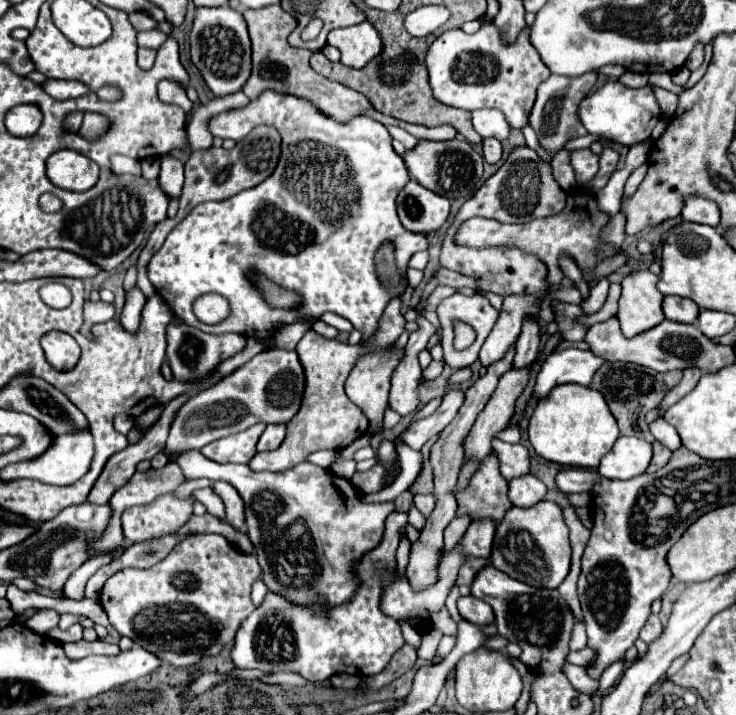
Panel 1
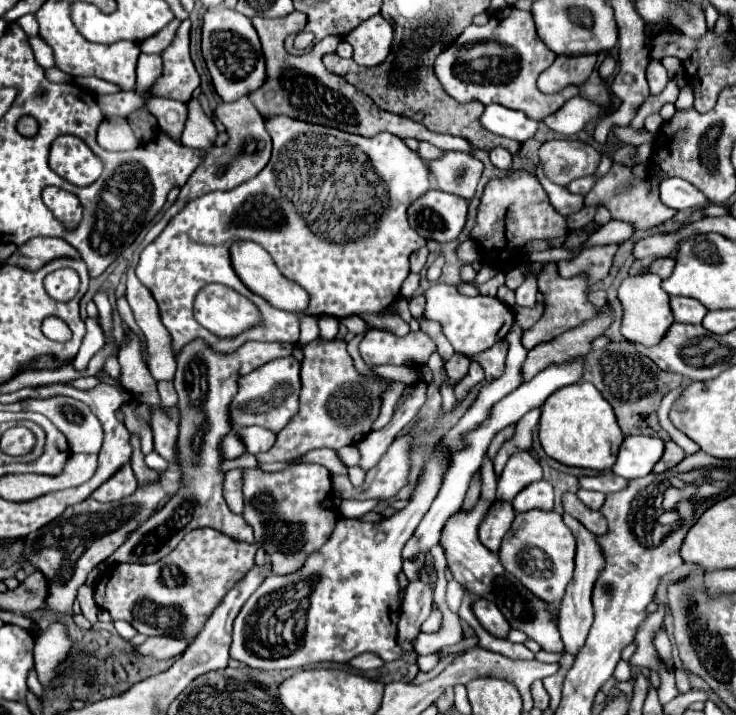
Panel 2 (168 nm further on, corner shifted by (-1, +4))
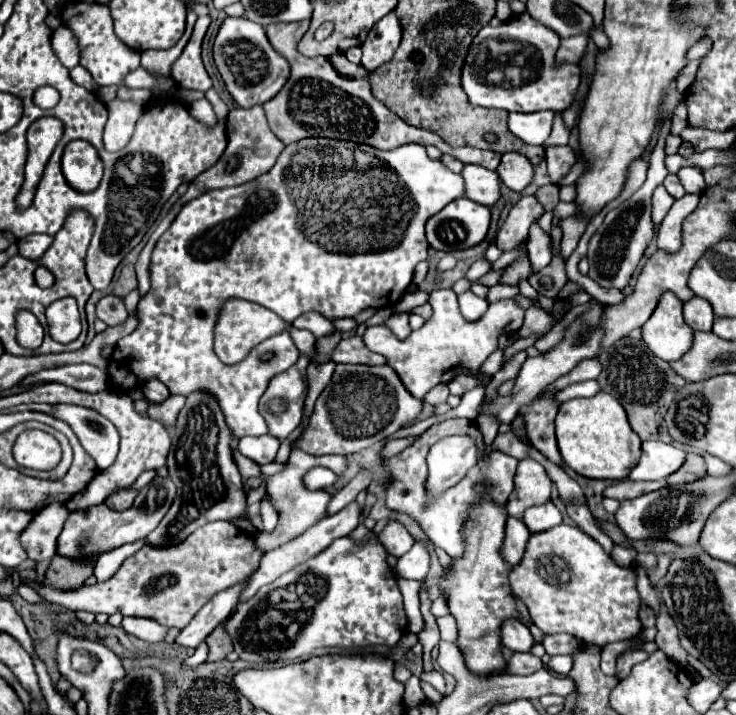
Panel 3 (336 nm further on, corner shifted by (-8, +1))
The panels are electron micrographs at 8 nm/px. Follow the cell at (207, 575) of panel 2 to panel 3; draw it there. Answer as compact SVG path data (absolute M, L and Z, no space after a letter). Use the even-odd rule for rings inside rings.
M211 522L211 524L205 524L203 528L199 528L197 532L193 532L183 544L179 544L175 548L155 550L155 548L143 546L135 556L127 558L123 562L123 566L117 570L117 574L107 582L93 584L93 586L81 586L75 592L45 588L39 582L31 582L31 580L27 580L27 584L31 588L35 588L43 600L57 602L57 604L67 606L69 610L75 610L75 612L85 610L85 612L93 612L93 614L97 614L97 612L115 614L115 610L117 612L121 610L119 614L123 614L123 616L143 616L143 618L157 620L161 626L167 626L167 628L185 628L195 618L199 608L203 608L203 604L209 602L215 594L247 580L247 576L251 576L251 572L255 572L255 568L259 568L263 554L265 552L255 544L255 538L251 534L239 530L235 524Z

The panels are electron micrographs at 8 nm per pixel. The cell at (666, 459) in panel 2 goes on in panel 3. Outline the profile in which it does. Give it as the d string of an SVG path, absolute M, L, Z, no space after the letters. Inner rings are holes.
M687 454L685 464L683 464L677 472L669 474L665 480L667 480L667 484L687 484L687 482L691 482L691 480L697 480L697 478L703 476L705 472L707 472L707 470L705 470L703 458L701 458L699 454Z

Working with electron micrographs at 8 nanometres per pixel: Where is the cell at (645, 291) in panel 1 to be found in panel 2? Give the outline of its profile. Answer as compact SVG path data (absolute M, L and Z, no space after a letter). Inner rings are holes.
M652 273L630 275L620 285L618 299L624 307L624 319L622 319L622 329L620 331L628 341L640 343L640 345L646 345L646 347L658 345L660 337L664 337L664 333L674 323L670 303L668 303L668 293L660 285L662 285L662 279L658 275L652 275Z

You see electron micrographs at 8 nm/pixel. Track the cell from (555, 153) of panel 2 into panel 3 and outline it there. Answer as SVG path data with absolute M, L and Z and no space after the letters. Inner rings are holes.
M547 146L545 160L551 182L559 184L567 176L567 172L577 164L577 154L571 146Z

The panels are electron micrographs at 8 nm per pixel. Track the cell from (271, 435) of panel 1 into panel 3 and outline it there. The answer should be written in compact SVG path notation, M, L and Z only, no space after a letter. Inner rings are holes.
M265 434L265 436L243 436L239 438L239 444L237 444L237 450L251 458L253 462L257 462L259 466L263 464L269 464L273 462L277 450L279 450L279 440L271 434Z

